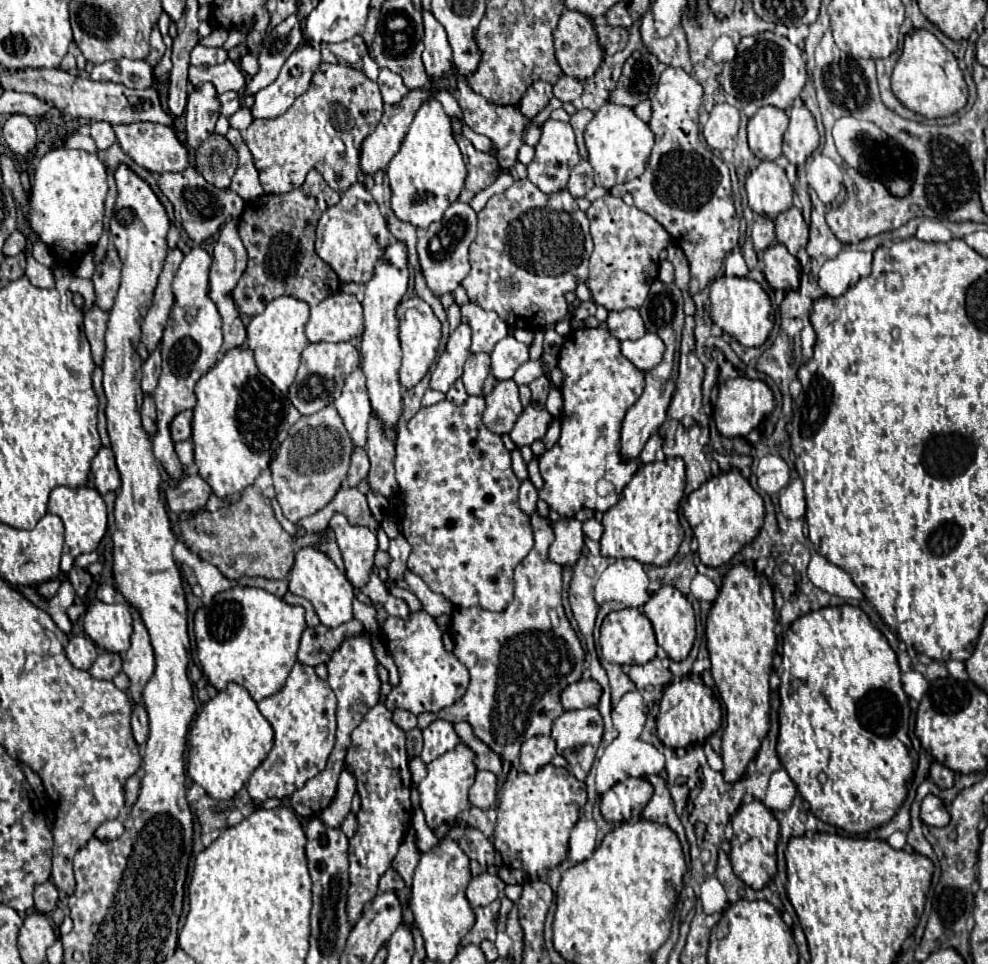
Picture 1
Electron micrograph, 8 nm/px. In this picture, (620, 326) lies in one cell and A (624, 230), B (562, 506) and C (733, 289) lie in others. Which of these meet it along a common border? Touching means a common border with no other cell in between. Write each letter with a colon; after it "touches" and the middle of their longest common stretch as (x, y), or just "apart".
A: touches (624, 308)
B: touches (612, 335)
C: apart

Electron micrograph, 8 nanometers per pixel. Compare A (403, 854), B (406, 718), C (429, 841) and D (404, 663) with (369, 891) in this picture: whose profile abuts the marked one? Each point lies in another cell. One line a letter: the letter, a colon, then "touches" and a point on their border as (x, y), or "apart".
A: touches (398, 845)
B: touches (396, 724)
C: touches (411, 816)
D: touches (386, 705)

